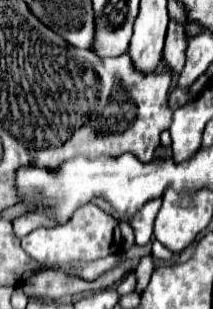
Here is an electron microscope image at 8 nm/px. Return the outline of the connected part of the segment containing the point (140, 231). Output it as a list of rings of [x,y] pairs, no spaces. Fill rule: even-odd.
[[[152,198],[140,208],[140,212],[136,216],[124,218],[124,222],[132,222],[136,246],[146,246],[152,240],[152,226],[154,226],[154,218],[160,210],[160,204],[162,204],[162,198]]]

